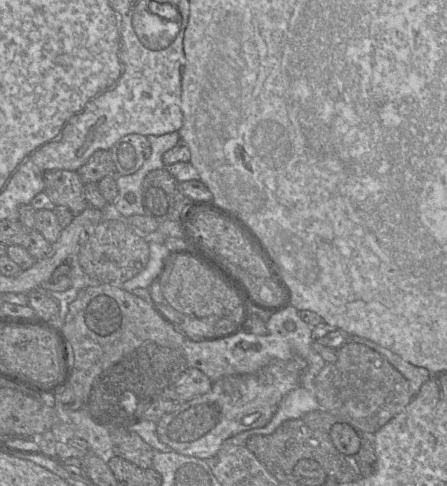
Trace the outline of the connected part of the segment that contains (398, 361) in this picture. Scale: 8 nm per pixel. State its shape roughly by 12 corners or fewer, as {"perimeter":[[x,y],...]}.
{"perimeter":[[349,335],[386,358],[408,381],[412,396],[431,373],[407,362],[398,354],[367,338]]}

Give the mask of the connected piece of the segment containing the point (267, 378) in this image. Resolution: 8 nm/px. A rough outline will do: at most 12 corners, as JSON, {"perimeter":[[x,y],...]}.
{"perimeter":[[304,358],[225,376],[157,422],[161,442],[206,460],[266,426]]}

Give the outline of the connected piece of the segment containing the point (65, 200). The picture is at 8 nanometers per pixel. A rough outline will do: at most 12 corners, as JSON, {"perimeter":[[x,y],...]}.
{"perimeter":[[77,171],[44,174],[45,193],[74,215],[89,207]]}

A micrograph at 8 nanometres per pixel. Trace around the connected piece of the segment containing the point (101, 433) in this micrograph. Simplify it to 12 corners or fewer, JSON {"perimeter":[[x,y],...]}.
{"perimeter":[[85,408],[60,409],[73,423],[74,438],[87,441],[107,463],[114,456],[110,430]]}

